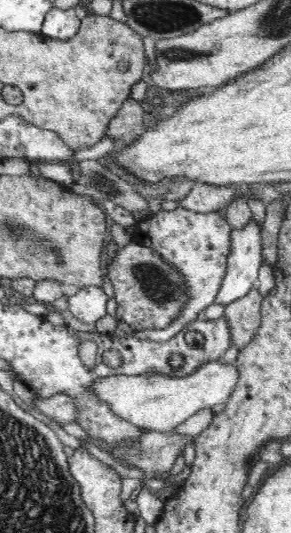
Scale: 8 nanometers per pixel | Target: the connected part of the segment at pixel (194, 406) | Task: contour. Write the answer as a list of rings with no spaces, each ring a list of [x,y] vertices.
[[[206,363],[202,365],[196,373],[186,373],[182,377],[176,377],[174,373],[170,377],[158,375],[156,371],[138,377],[126,377],[120,375],[122,379],[110,379],[102,377],[96,381],[106,381],[100,385],[100,393],[106,401],[110,401],[118,413],[126,419],[132,421],[140,429],[152,429],[156,433],[168,433],[174,435],[178,429],[190,421],[198,411],[214,407],[214,405],[226,405],[236,383],[238,383],[238,367],[224,367],[222,363]]]

